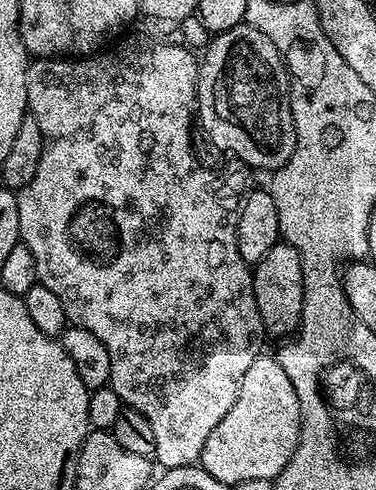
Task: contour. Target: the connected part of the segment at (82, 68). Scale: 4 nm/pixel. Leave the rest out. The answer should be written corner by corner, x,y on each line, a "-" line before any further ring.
126,37
122,38
124,41
116,49
109,50
110,48
108,48
106,51
100,51
90,57
35,59
28,64
27,108
30,116
37,119
37,127
41,127
43,150
41,151
41,163
37,163
37,175
33,175
33,179
29,179
27,186
18,190
17,223
19,224
21,244
29,247
29,251
33,251
33,263
37,263
37,275
39,276
38,284
49,287
49,291
53,291
53,295
57,295
57,299
61,299
61,307
65,307
65,315
71,325
79,325
85,331
93,331
93,335
97,335
97,339
101,339
101,343
105,343
105,351
109,351
109,367
111,368
109,387
113,391
117,391
117,395
123,400
126,408
141,411
141,415
145,415
145,419
149,419
149,424
153,427
153,435
157,442
154,460
156,462
160,461
163,464
162,468
168,470
198,462
201,451
205,447
205,439
209,439
213,427
217,427
217,423
221,423
221,419
225,419
225,415
229,415
233,403
237,403
237,395
241,387
241,379
245,379
245,371
249,371
253,359
261,356
262,349
259,348
263,345
265,330
261,319
261,311
257,311
257,299
253,295
253,269
252,266
245,263
245,259
241,259
241,251
237,247
237,235
234,227
231,226
231,213
227,210
227,205
222,205
218,195
213,192
211,177
207,177
207,173
203,173
203,169
199,169
199,165
195,165
195,161
191,161
191,153
187,153
187,113
197,113
195,87
199,84
199,61
196,54
194,57
185,46
170,45
167,41
150,41
147,37

